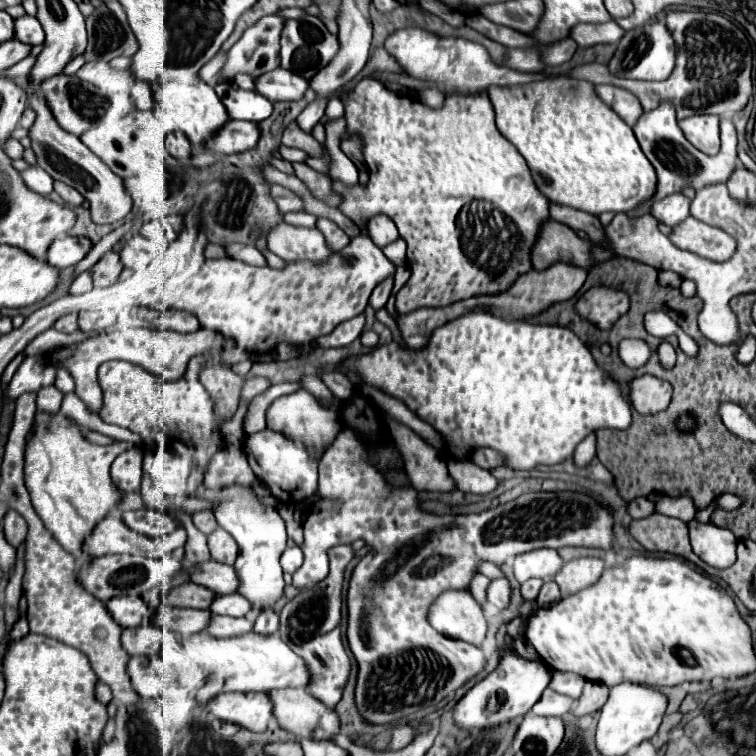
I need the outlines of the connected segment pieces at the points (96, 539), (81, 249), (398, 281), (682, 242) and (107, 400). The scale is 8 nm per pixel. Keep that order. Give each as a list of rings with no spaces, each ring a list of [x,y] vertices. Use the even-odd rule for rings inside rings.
[[[118,514],[106,516],[96,524],[90,536],[84,540],[84,552],[88,556],[104,554],[136,554],[148,558],[160,558],[172,554],[172,550],[186,544],[186,532],[178,526],[172,534],[160,538],[148,538],[130,530]]]
[[[72,236],[56,238],[48,248],[46,262],[56,268],[76,266],[90,252],[90,248],[92,244],[86,238],[72,238]]]
[[[406,266],[397,267],[396,272],[397,273],[395,273],[394,276],[394,286],[392,289],[392,294],[394,295],[398,293],[400,288],[402,288],[402,286],[404,286],[408,281],[408,278],[410,278],[410,273],[405,273],[410,272],[409,268]]]
[[[692,216],[672,228],[668,238],[674,246],[696,252],[716,262],[722,262],[734,254],[734,238],[728,232],[708,226]]]
[[[196,356],[190,360],[188,370],[180,380],[168,382],[156,380],[156,376],[152,376],[150,372],[142,372],[140,366],[130,362],[104,362],[98,368],[98,384],[104,396],[98,416],[108,424],[128,428],[142,438],[148,438],[148,434],[158,428],[164,434],[172,434],[186,446],[194,446],[198,450],[194,454],[194,460],[206,470],[208,460],[224,448],[224,440],[220,434],[220,422],[214,414],[214,402],[198,380],[200,368],[204,368],[204,358]]]

